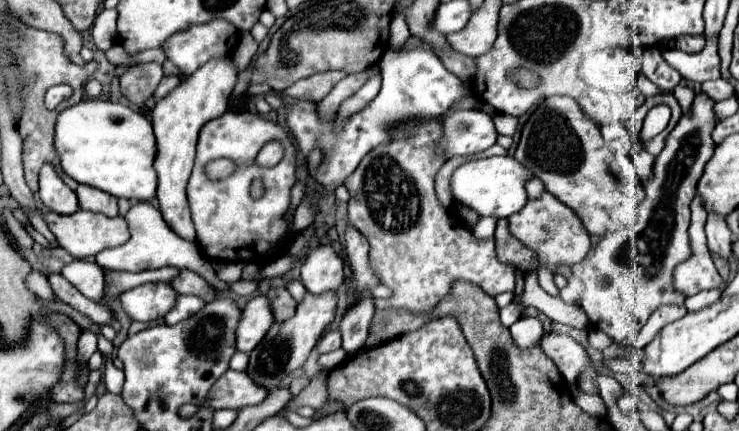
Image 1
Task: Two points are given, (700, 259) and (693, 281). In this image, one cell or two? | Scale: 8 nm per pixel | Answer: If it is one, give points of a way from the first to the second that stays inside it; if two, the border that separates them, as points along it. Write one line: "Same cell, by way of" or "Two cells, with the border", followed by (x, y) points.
Same cell, by way of (693, 268)

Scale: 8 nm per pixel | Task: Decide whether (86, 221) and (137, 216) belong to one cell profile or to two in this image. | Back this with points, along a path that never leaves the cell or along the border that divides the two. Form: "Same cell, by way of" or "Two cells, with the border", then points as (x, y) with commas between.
Two cells, with the border (94, 259), (100, 251), (118, 247), (118, 245), (123, 245), (128, 241), (130, 234), (128, 224), (123, 216)

